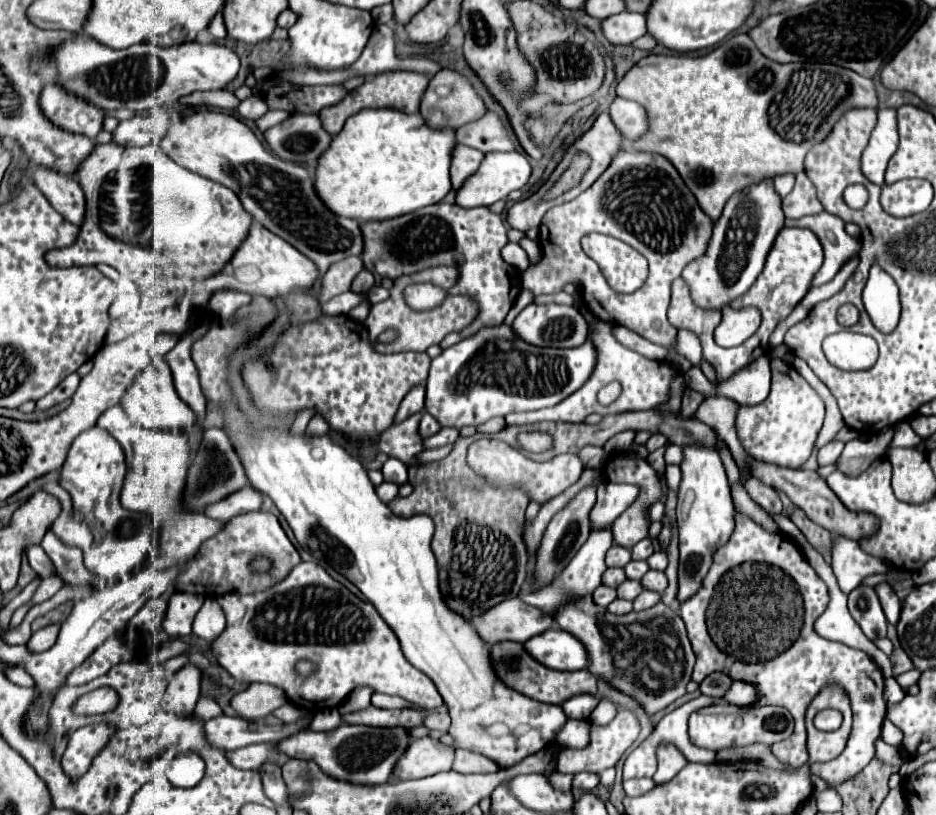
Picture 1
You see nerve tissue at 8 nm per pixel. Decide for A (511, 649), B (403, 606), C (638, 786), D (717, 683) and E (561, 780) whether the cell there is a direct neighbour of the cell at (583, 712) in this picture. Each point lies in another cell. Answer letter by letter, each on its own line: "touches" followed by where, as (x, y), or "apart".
A: touches (577, 694)
B: touches (564, 712)
C: apart
D: apart
E: apart

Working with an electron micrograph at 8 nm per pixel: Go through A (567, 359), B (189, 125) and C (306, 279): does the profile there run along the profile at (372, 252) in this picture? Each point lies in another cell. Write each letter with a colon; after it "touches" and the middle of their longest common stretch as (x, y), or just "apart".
A: touches (472, 335)
B: touches (362, 236)
C: apart

